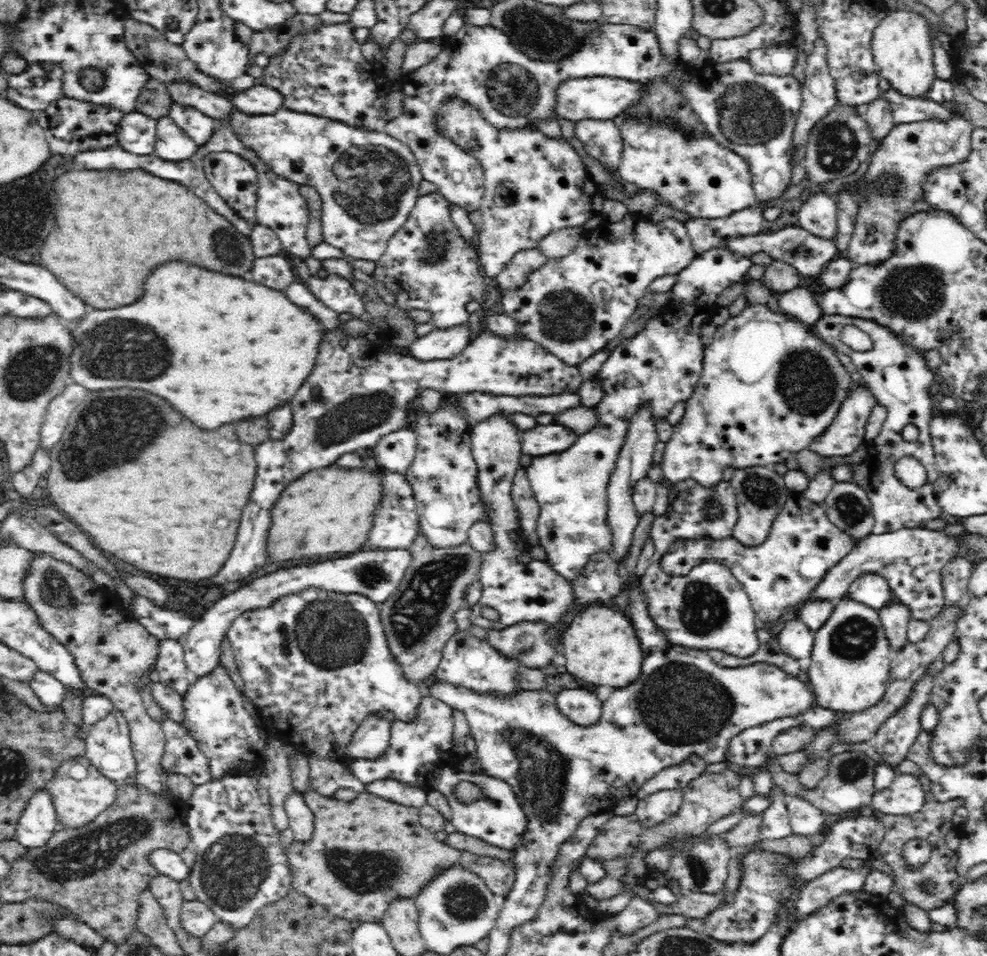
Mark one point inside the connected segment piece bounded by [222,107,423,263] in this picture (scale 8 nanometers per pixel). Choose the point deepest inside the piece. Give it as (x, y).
(368, 181)

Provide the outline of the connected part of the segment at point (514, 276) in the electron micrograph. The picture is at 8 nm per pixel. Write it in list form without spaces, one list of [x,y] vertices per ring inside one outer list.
[[[537,248],[519,250],[509,265],[495,276],[495,279],[504,291],[515,288],[515,286],[522,286],[526,280],[526,274],[540,268],[548,260]]]

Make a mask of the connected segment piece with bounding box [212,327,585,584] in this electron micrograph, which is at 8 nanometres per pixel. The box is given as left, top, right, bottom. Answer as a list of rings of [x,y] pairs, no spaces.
[[[339,327],[324,334],[326,336],[324,336],[324,342],[320,344],[320,352],[318,352],[314,370],[306,378],[306,382],[300,386],[296,396],[292,398],[292,404],[290,404],[292,414],[294,414],[292,426],[289,427],[282,440],[268,440],[256,448],[254,456],[258,462],[258,470],[256,470],[250,500],[242,512],[238,540],[236,540],[236,546],[234,546],[230,558],[222,566],[222,570],[212,578],[214,584],[247,579],[268,562],[268,558],[264,558],[264,534],[268,530],[268,510],[272,508],[276,498],[280,498],[282,490],[290,482],[300,478],[303,474],[333,464],[335,460],[345,454],[356,453],[368,446],[375,447],[383,436],[400,430],[403,425],[401,423],[405,418],[405,407],[409,406],[417,393],[424,388],[455,394],[477,390],[478,392],[508,396],[524,394],[544,396],[560,392],[576,393],[585,379],[578,366],[564,363],[542,345],[528,339],[514,341],[482,332],[464,348],[462,353],[450,360],[418,362],[413,356],[397,352],[386,353],[381,345],[372,347],[371,341],[362,334],[347,336],[340,331]]]

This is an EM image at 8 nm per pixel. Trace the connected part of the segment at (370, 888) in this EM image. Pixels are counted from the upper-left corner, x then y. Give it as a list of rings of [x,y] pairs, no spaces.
[[[306,792],[302,795],[314,817],[313,835],[310,842],[302,844],[293,841],[289,848],[288,859],[291,860],[293,874],[292,889],[324,906],[339,920],[380,920],[392,898],[396,898],[397,895],[414,898],[442,866],[452,863],[463,864],[468,870],[475,871],[487,882],[488,888],[501,898],[512,888],[513,871],[509,864],[490,856],[476,856],[466,850],[456,850],[441,843],[434,837],[435,833],[421,825],[418,808],[402,806],[368,792],[357,794],[355,799],[347,802],[316,792]]]

